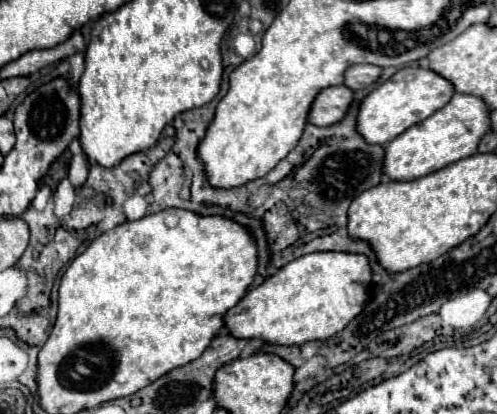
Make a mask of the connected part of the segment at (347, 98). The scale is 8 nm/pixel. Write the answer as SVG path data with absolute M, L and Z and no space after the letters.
M331 86L317 94L311 110L309 122L315 126L333 126L341 122L353 102L353 90L347 86Z

